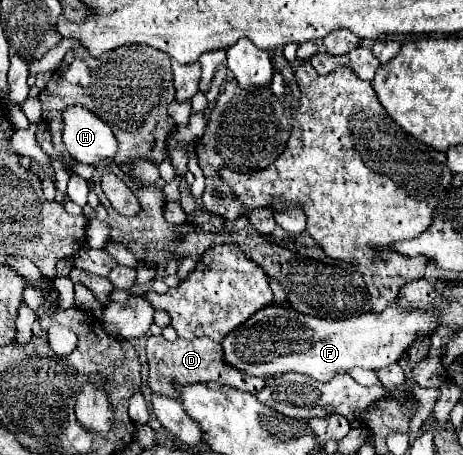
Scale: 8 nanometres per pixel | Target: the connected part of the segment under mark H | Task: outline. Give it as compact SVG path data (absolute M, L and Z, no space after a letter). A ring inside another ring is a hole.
M83 106L63 110L63 144L81 164L99 164L99 160L113 158L117 152L111 128Z

